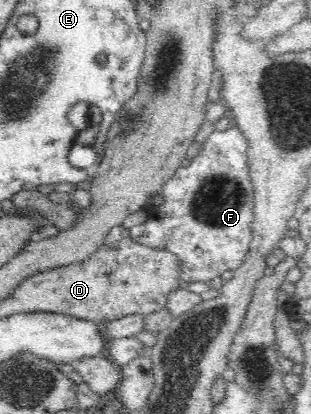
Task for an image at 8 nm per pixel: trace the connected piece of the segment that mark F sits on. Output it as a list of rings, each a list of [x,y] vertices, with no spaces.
[[[235,125],[224,132],[214,131],[202,144],[200,152],[197,154],[197,157],[194,157],[187,167],[180,167],[174,173],[174,175],[168,179],[167,183],[163,185],[163,189],[160,194],[163,196],[163,203],[159,207],[153,209],[153,214],[149,216],[147,214],[147,220],[139,225],[134,225],[130,227],[130,236],[135,242],[146,245],[147,247],[156,249],[156,250],[167,250],[175,254],[180,261],[181,271],[179,271],[179,279],[183,284],[189,284],[194,281],[202,281],[208,283],[214,277],[219,277],[224,271],[235,271],[243,265],[247,253],[249,253],[250,243],[251,243],[251,225],[253,223],[253,185],[251,185],[249,165],[247,165],[248,157],[248,143],[243,136],[241,129]]]

